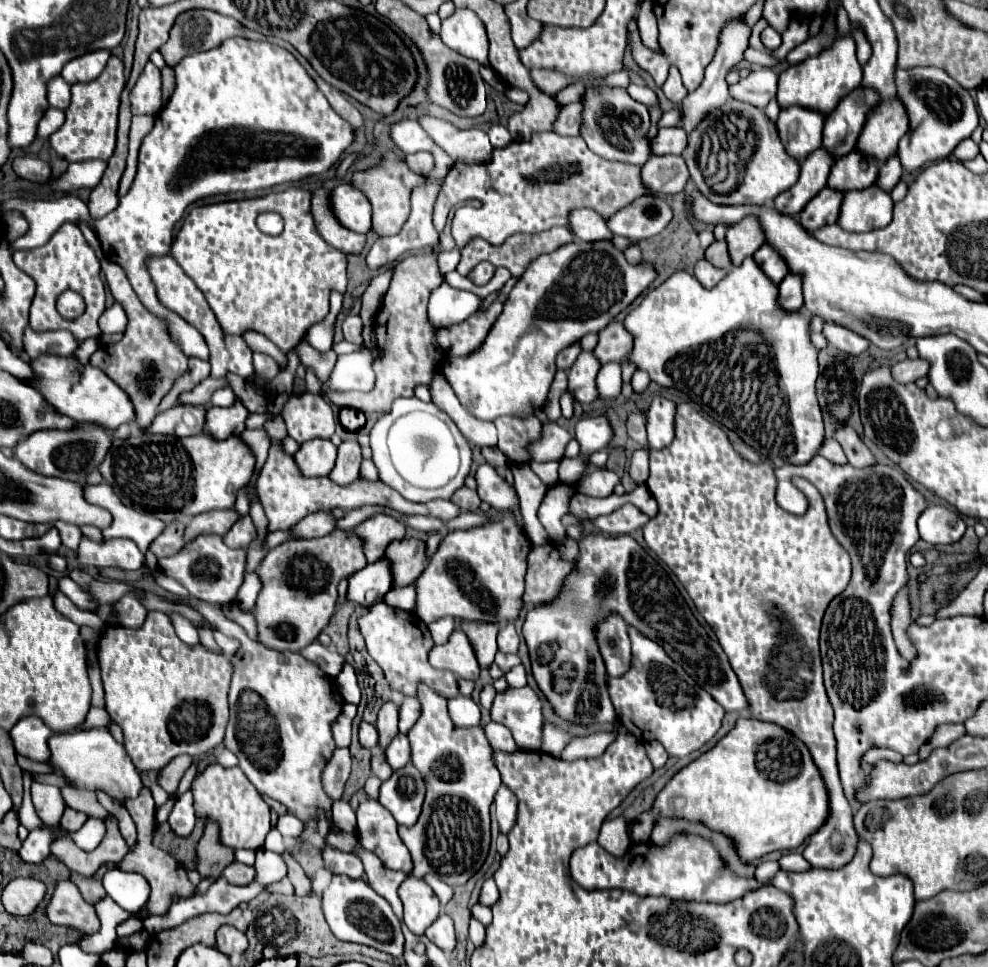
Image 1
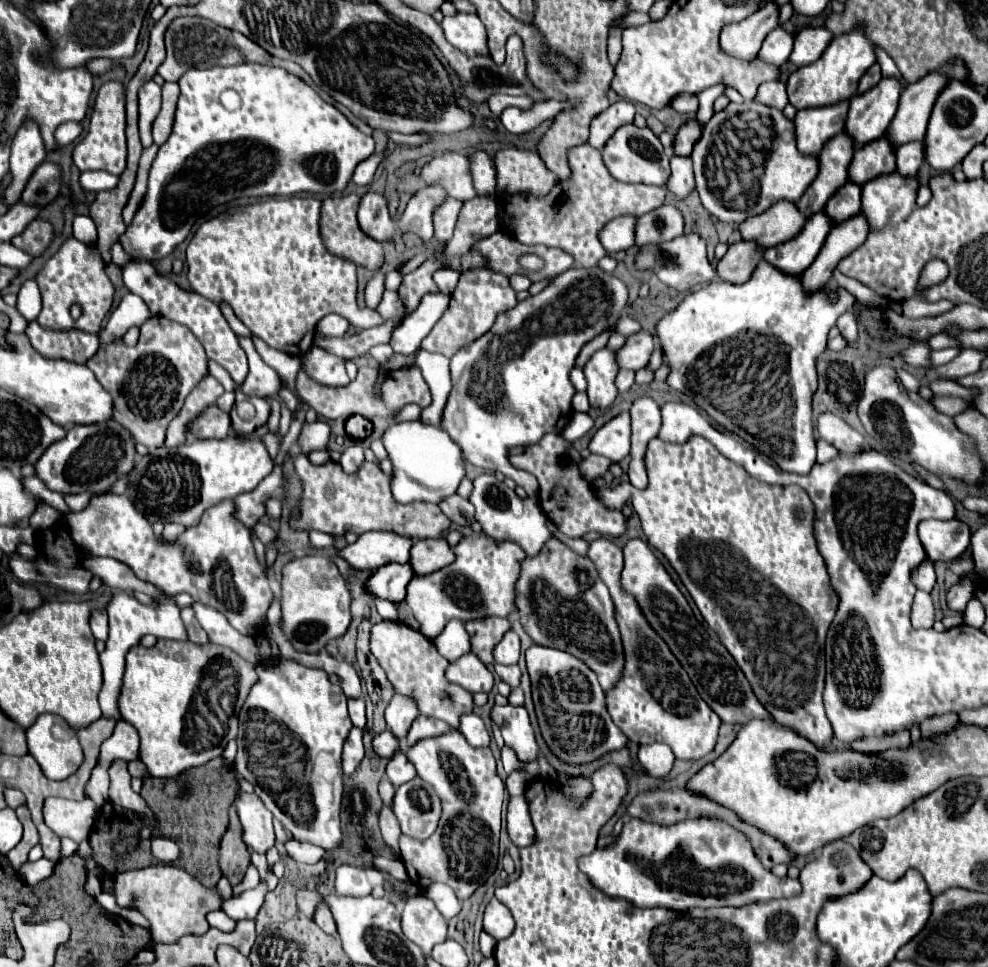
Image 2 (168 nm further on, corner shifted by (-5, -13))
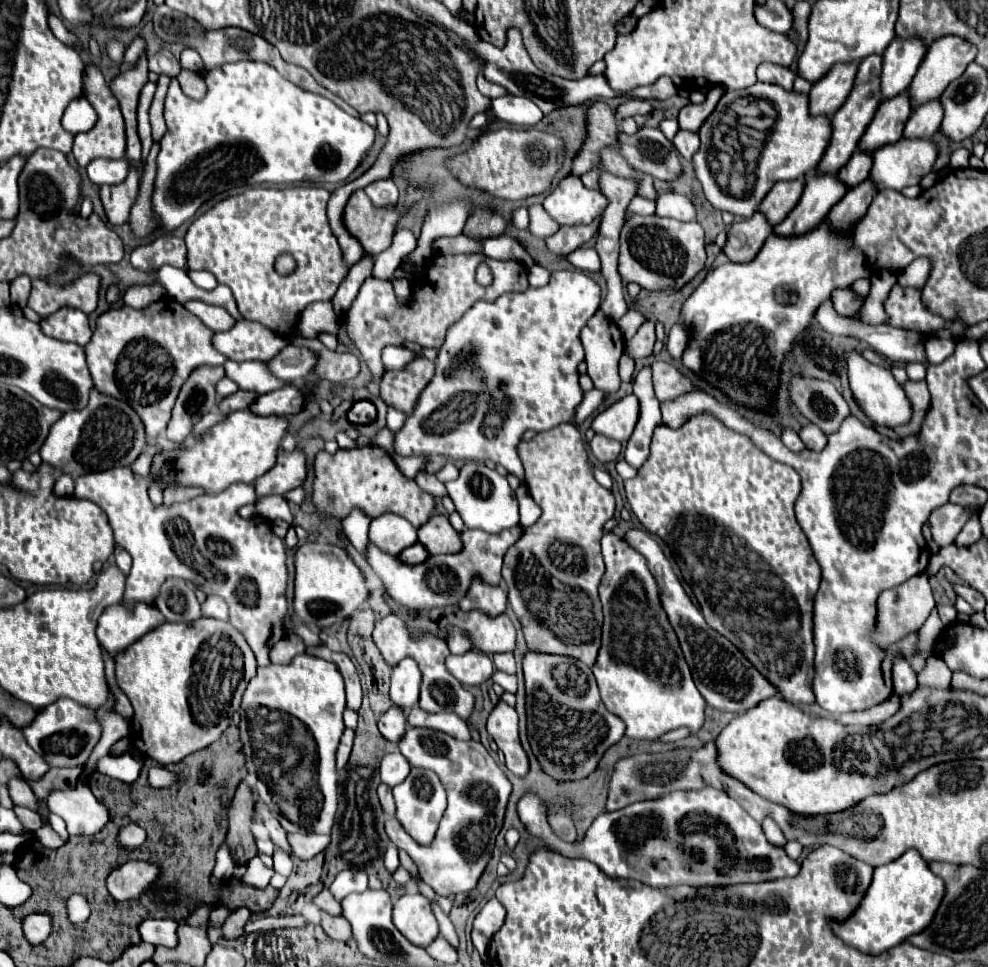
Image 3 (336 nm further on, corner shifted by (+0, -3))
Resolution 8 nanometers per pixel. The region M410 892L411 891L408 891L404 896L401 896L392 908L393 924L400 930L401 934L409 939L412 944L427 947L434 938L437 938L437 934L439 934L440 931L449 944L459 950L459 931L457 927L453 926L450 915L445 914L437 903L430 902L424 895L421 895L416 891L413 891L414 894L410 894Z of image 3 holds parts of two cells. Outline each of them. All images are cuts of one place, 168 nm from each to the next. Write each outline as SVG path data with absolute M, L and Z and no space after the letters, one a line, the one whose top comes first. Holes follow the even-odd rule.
M406 892L393 905L393 924L412 944L427 947L439 934L437 918L431 902L424 895L410 892Z
M431 902L431 908L433 908L433 913L437 918L438 929L445 939L454 946L454 948L460 949L460 938L459 931L457 927L454 927L450 915L447 915L442 911L442 909L435 902Z

